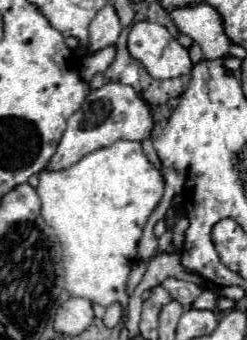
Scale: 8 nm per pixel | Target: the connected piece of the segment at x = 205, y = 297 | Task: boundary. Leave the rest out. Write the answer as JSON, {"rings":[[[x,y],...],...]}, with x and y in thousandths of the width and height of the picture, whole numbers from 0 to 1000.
{"rings":[[[838,847],[781,888],[781,906],[806,906],[806,912],[870,912],[870,900],[879,900],[879,865],[854,859],[854,853],[838,853]]]}

